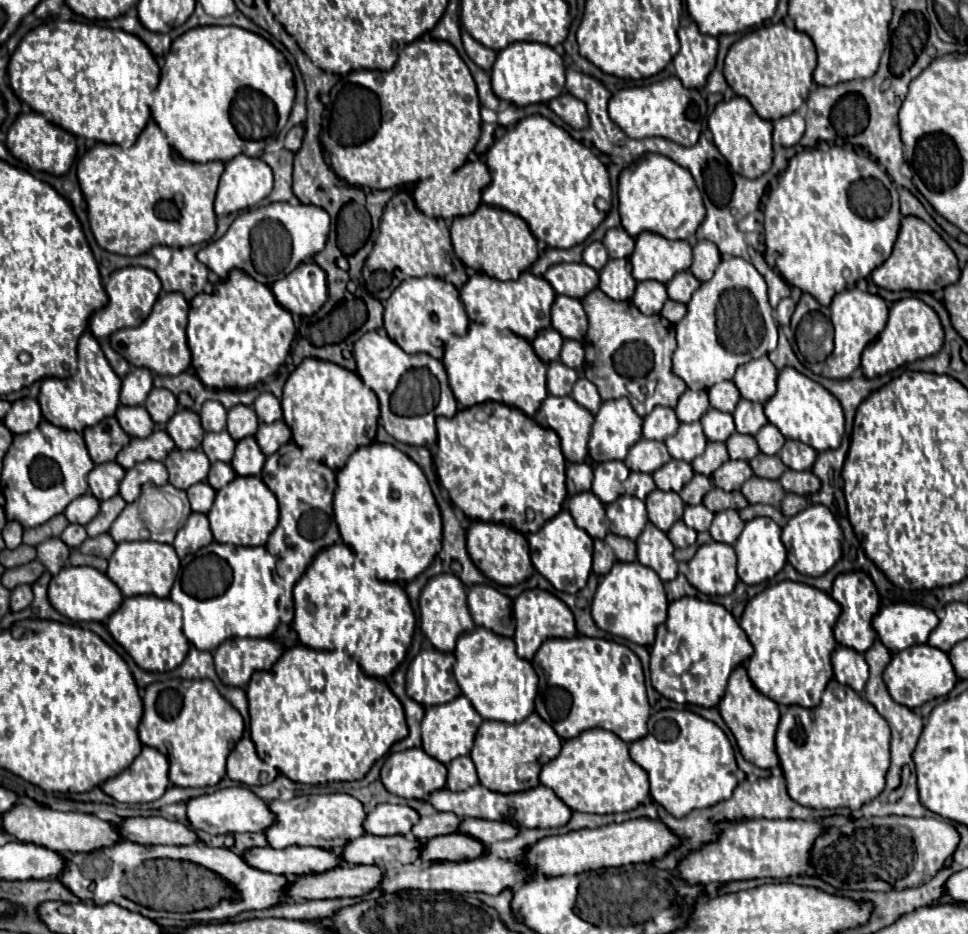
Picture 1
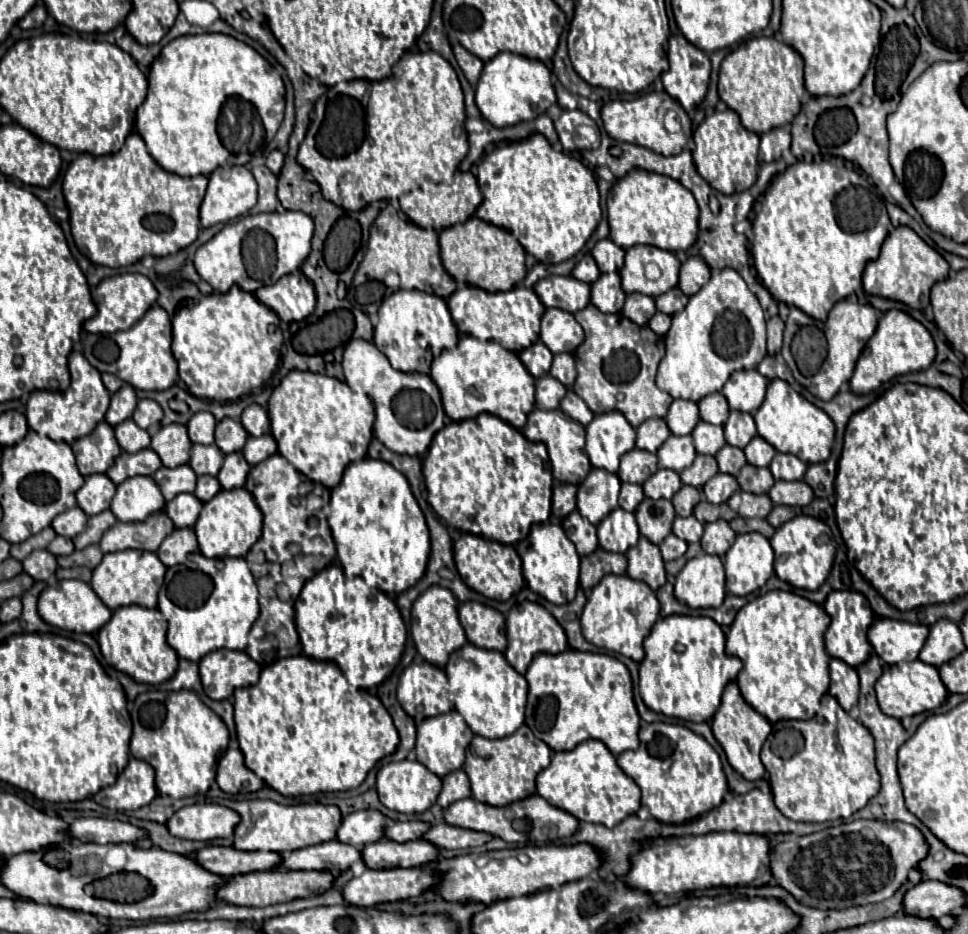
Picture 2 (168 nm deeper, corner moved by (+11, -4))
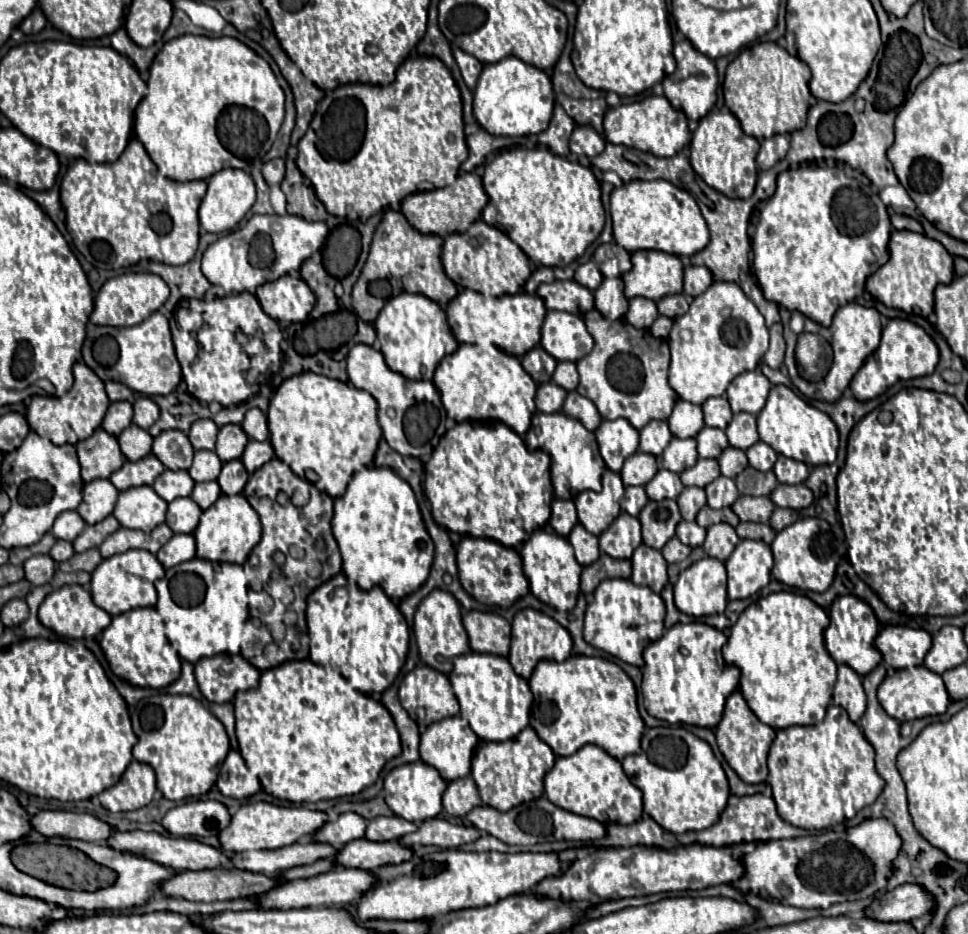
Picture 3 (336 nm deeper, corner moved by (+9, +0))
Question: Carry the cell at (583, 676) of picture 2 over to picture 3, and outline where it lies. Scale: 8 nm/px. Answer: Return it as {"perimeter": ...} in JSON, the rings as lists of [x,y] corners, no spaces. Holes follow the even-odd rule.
{"perimeter":[[[569,656],[563,662],[541,660],[531,678],[531,726],[557,756],[571,756],[585,744],[597,744],[613,758],[639,754],[645,724],[637,708],[633,680],[611,660],[601,656]]]}

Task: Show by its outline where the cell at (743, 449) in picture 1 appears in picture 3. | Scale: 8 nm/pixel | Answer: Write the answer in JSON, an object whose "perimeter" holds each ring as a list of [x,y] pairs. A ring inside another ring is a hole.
{"perimeter":[[[725,448],[719,456],[719,466],[721,466],[721,474],[727,478],[735,478],[739,472],[743,472],[743,468],[747,466],[747,456],[743,450],[739,448]]]}

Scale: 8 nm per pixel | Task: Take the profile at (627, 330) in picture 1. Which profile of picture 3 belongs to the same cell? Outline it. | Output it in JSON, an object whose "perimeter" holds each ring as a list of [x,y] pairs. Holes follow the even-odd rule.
{"perimeter":[[[599,310],[587,312],[583,320],[595,346],[587,356],[577,360],[581,376],[577,392],[591,398],[603,418],[625,418],[637,430],[651,420],[667,420],[677,402],[677,394],[667,382],[667,342],[659,338],[655,340],[647,330],[637,330],[625,320],[609,322]]]}

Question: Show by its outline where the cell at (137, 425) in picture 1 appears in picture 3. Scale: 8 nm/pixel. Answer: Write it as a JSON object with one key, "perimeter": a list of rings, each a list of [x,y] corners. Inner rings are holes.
{"perimeter":[[[131,424],[127,426],[121,434],[119,434],[119,446],[121,446],[121,452],[127,456],[127,460],[135,462],[135,458],[143,458],[143,454],[149,454],[151,452],[151,442],[153,442],[153,436]]]}

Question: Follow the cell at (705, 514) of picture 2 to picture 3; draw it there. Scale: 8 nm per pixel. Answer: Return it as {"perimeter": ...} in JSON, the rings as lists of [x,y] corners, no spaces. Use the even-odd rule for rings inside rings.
{"perimeter":[[[703,506],[703,508],[699,510],[699,514],[697,514],[697,524],[703,526],[703,528],[707,528],[707,526],[711,526],[711,524],[717,524],[717,522],[721,522],[721,520],[723,520],[723,512],[721,512],[721,510],[713,510],[713,508],[709,508],[709,506]]]}

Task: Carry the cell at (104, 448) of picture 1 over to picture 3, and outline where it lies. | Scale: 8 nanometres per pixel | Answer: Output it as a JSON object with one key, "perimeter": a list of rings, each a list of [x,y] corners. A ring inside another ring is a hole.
{"perimeter":[[[97,428],[89,438],[79,440],[75,448],[85,482],[95,478],[109,478],[123,464],[123,454],[117,438],[103,428]]]}

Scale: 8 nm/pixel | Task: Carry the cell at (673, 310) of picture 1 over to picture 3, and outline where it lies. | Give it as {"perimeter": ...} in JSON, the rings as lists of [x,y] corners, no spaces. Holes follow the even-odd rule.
{"perimeter":[[[659,316],[659,318],[653,322],[653,326],[651,326],[651,334],[655,334],[657,338],[667,338],[667,334],[669,334],[669,330],[671,330],[671,324],[673,324],[671,318]]]}

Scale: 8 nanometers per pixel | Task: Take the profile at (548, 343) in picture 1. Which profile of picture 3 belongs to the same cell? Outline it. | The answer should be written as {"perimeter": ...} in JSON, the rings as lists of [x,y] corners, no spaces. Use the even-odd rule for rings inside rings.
{"perimeter":[[[535,346],[533,350],[529,350],[527,354],[521,356],[521,364],[537,384],[543,384],[543,382],[551,380],[557,360],[551,354],[547,354],[541,346]]]}

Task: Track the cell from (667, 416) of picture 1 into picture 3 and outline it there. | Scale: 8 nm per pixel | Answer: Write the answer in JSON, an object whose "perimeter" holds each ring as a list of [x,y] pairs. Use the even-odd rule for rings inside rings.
{"perimeter":[[[651,420],[645,428],[639,430],[639,450],[653,456],[661,456],[671,438],[673,434],[665,420]]]}

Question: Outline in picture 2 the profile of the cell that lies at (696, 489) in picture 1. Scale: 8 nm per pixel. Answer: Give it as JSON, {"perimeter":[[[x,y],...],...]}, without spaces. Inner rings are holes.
{"perimeter":[[[683,486],[675,496],[673,496],[673,506],[677,516],[687,518],[693,514],[693,508],[699,504],[701,492],[695,486]]]}

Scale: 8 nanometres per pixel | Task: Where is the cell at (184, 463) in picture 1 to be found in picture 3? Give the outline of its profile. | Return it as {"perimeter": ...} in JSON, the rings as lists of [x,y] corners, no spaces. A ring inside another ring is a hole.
{"perimeter":[[[165,470],[163,474],[157,476],[153,490],[163,500],[175,500],[179,496],[189,496],[193,486],[195,486],[195,482],[187,470]]]}

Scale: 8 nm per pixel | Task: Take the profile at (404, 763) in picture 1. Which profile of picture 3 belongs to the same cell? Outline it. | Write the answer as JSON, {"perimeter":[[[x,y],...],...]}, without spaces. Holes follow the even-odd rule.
{"perimeter":[[[409,762],[395,766],[387,776],[383,784],[383,796],[387,806],[401,818],[407,818],[409,822],[419,822],[427,818],[435,818],[443,806],[441,806],[441,796],[447,788],[447,782],[439,776],[439,772],[433,766],[427,766],[425,762]]]}

